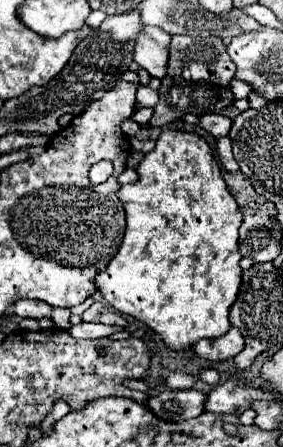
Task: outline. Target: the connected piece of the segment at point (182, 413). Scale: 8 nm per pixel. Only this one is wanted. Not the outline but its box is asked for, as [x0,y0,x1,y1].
[148,388,206,422]

